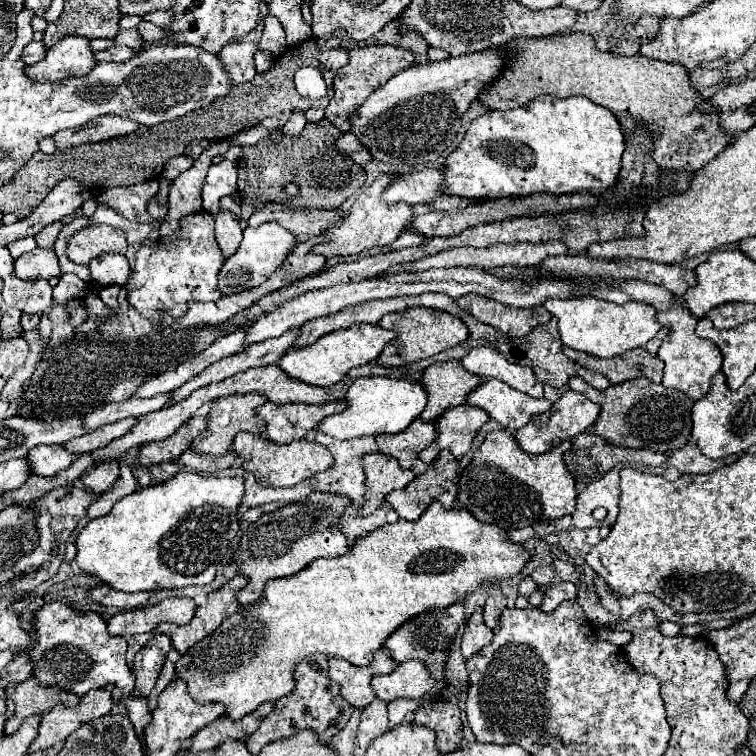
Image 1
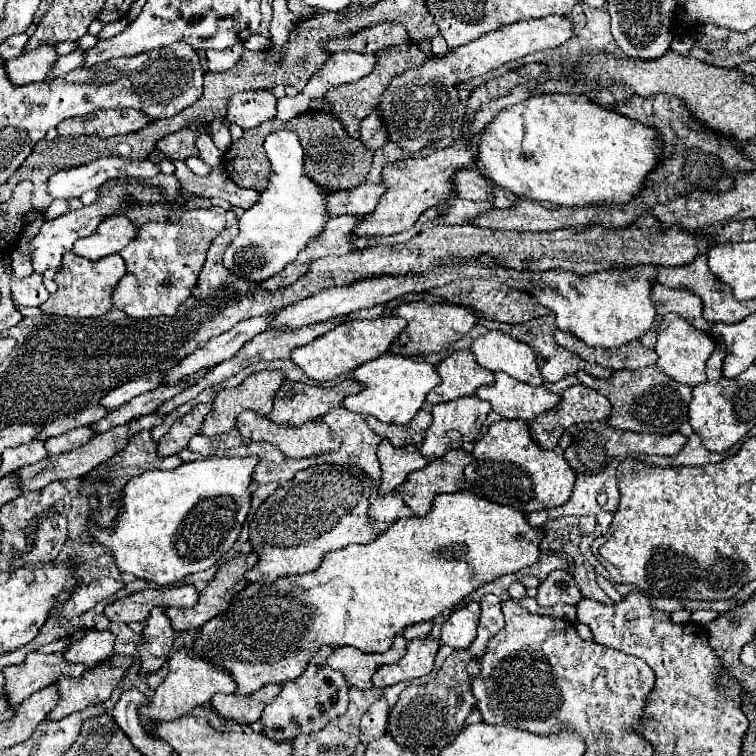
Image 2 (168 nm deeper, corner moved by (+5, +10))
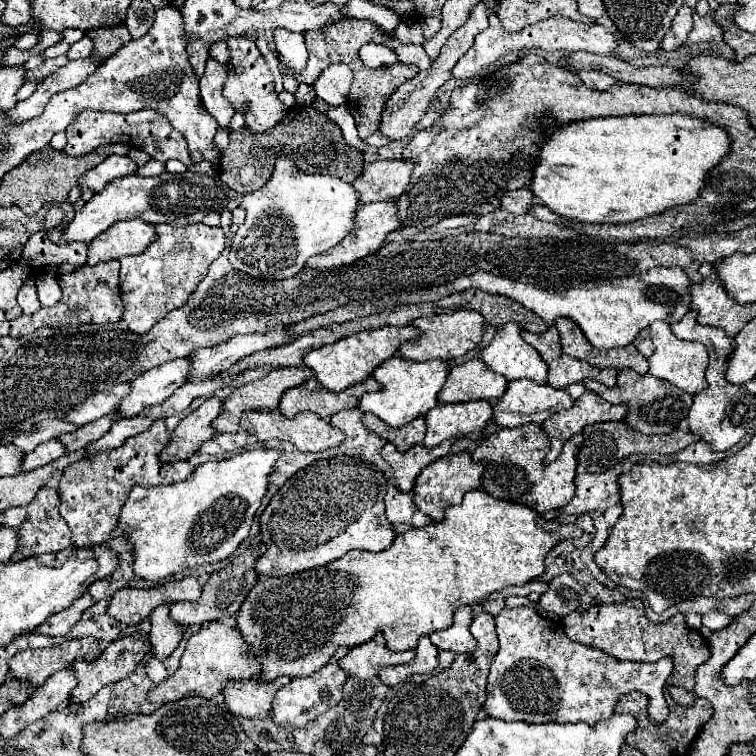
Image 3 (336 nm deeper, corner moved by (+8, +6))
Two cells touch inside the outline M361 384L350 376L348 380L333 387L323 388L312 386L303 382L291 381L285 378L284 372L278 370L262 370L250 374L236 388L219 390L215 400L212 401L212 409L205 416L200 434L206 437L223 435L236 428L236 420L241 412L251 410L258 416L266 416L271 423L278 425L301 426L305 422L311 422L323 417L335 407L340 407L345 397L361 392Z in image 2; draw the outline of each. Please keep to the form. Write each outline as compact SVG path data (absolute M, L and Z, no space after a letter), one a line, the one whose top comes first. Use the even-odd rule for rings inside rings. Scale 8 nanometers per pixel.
M262 370L250 374L236 388L226 388L219 390L215 400L212 401L212 409L205 416L203 425L200 428L200 434L206 437L223 435L236 428L236 420L241 412L251 410L258 416L268 417L273 409L274 394L286 380L284 372L278 370Z
M350 376L348 380L333 387L323 388L322 386L312 386L303 382L296 382L286 379L274 394L273 409L268 418L271 423L278 425L301 426L305 422L311 422L323 417L335 407L340 407L345 397L361 392L361 384L354 381Z

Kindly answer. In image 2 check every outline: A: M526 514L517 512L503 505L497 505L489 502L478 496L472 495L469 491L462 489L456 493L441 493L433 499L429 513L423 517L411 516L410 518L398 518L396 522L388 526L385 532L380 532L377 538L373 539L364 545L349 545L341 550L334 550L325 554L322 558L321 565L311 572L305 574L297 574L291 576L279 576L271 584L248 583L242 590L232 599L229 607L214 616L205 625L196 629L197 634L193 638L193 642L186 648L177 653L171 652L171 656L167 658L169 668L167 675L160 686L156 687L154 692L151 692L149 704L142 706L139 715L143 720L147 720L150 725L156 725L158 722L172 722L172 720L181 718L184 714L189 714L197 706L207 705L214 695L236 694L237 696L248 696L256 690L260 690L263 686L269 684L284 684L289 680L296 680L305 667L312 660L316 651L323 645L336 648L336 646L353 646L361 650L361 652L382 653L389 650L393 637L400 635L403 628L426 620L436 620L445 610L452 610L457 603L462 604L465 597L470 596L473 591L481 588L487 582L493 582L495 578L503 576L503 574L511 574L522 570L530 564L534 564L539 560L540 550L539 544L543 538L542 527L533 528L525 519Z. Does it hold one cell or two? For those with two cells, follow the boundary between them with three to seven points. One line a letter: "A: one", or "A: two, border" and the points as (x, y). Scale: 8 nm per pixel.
A: two, border (186, 649), (226, 672), (232, 679), (235, 692)

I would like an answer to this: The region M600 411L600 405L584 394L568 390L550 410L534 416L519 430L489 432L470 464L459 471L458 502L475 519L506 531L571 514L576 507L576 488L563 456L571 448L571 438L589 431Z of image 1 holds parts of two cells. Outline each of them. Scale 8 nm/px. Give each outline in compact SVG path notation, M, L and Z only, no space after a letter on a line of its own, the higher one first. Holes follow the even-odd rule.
M568 390L559 397L556 403L553 403L550 410L540 413L539 416L534 416L526 426L513 431L513 434L524 452L532 455L545 454L545 452L556 448L561 442L571 440L581 432L589 431L600 417L600 411L600 405L592 402L584 394Z
M503 428L489 432L470 464L459 471L457 500L475 519L506 531L571 514L576 507L576 488L563 458L570 448L571 441L565 440L550 452L532 455L520 448L513 432Z

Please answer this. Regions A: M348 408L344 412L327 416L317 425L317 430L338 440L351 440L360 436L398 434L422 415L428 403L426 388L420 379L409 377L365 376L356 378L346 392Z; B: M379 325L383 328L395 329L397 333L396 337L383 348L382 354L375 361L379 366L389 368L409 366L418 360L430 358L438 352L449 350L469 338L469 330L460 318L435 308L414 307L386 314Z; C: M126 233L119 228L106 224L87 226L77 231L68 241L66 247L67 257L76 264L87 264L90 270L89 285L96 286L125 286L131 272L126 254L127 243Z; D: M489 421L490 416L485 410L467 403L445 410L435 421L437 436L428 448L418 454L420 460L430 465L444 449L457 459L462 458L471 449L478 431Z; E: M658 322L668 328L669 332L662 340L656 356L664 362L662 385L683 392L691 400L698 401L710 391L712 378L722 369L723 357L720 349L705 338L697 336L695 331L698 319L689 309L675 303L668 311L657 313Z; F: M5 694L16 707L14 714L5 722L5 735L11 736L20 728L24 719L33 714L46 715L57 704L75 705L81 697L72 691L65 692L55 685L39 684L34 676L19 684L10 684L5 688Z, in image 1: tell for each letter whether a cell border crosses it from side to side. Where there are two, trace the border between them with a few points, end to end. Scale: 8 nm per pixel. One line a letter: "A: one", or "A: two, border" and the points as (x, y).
A: one
B: one
C: two, border (123, 255), (113, 252), (104, 253), (92, 259), (88, 264)
D: one
E: one
F: one

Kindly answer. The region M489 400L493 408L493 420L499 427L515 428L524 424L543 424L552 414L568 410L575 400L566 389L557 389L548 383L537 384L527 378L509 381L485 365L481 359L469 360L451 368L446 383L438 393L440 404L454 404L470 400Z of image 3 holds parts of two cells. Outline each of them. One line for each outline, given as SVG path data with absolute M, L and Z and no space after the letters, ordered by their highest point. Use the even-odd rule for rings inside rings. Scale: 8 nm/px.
M481 359L469 360L451 368L446 383L438 393L440 404L504 397L508 379L497 374Z
M527 378L508 381L508 387L504 397L489 400L493 408L493 420L499 427L515 428L524 424L543 424L544 420L552 414L568 410L574 406L575 400L566 392L566 389L557 389L548 383L537 384Z

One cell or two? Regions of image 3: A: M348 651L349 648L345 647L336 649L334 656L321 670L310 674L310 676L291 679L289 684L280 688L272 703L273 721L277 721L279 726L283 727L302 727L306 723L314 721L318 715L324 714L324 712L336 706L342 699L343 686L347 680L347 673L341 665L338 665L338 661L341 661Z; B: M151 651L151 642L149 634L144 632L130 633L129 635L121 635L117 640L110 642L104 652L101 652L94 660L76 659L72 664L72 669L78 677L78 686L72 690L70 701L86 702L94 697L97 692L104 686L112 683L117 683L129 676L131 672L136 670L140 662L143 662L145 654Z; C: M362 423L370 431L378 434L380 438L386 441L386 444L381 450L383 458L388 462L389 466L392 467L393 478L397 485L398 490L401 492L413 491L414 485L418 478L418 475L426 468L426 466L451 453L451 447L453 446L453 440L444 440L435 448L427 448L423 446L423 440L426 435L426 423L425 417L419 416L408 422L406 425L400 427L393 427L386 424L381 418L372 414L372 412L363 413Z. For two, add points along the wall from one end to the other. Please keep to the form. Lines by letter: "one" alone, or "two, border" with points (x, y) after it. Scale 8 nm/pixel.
A: one
B: one
C: two, border (386, 443), (390, 442), (401, 451), (408, 449), (412, 445), (421, 444)

